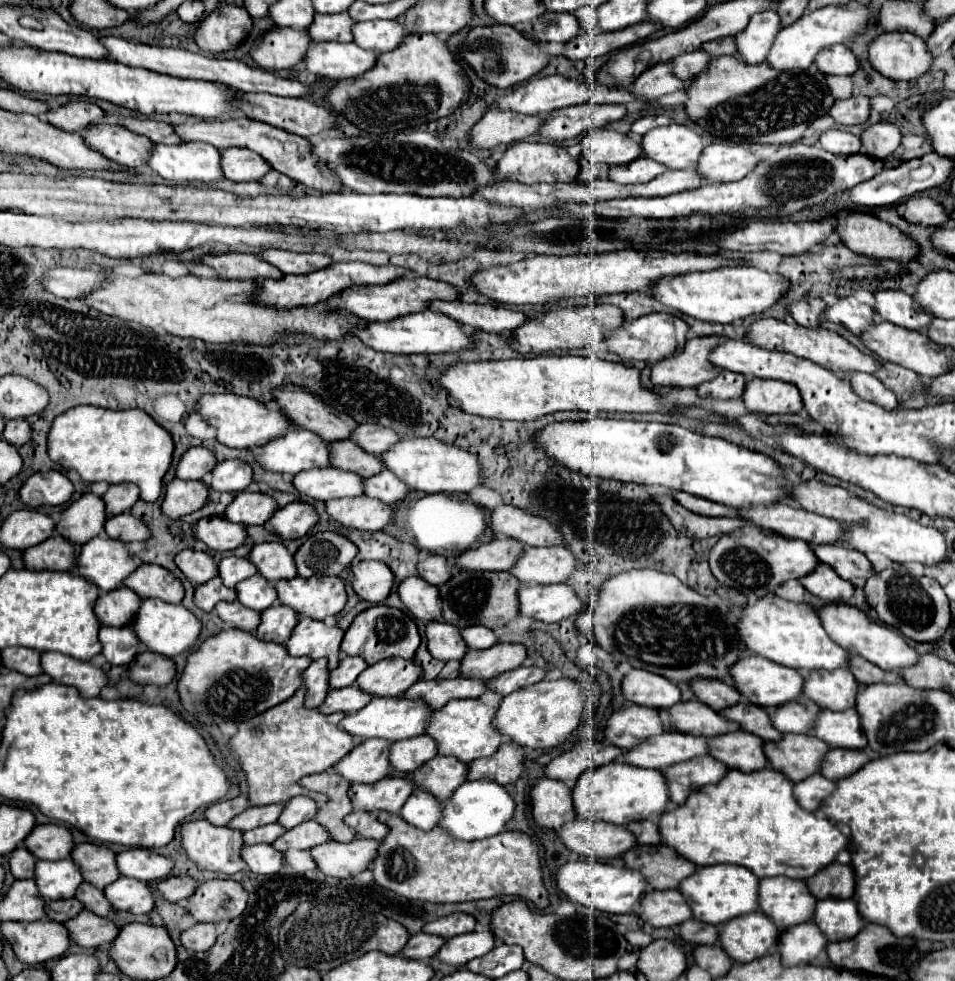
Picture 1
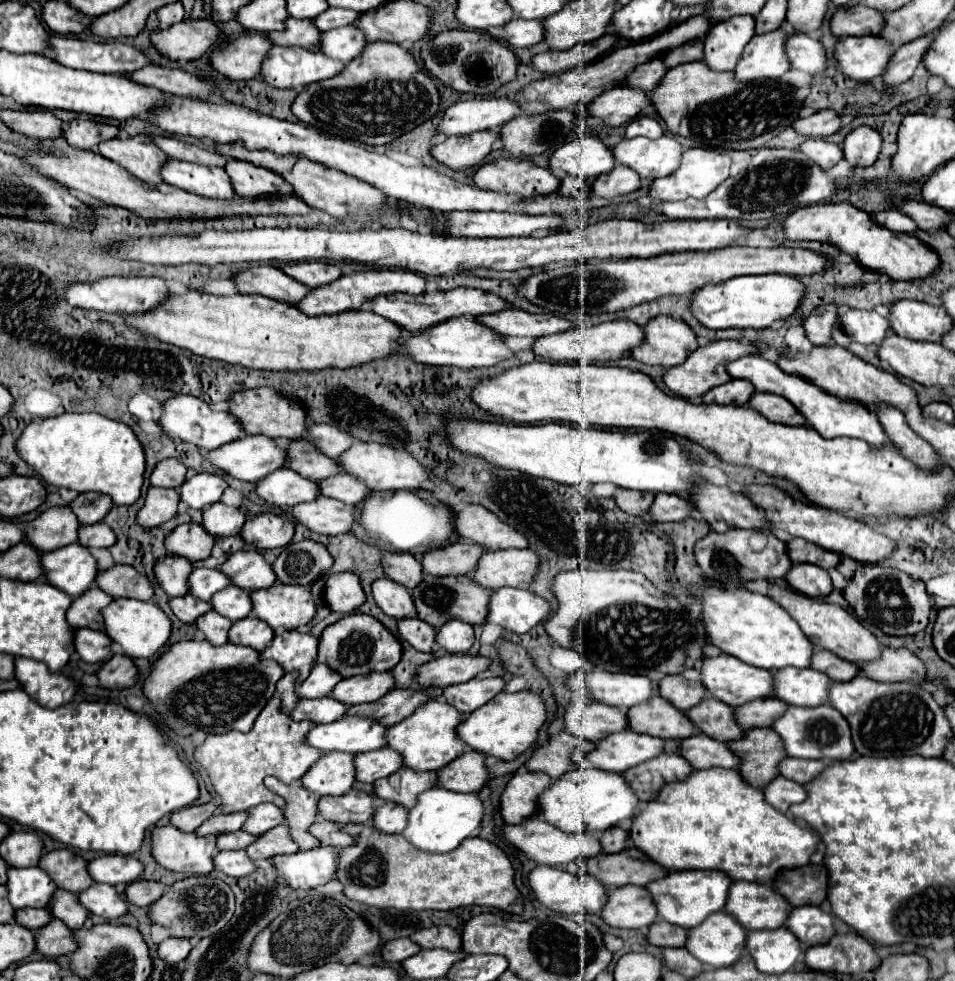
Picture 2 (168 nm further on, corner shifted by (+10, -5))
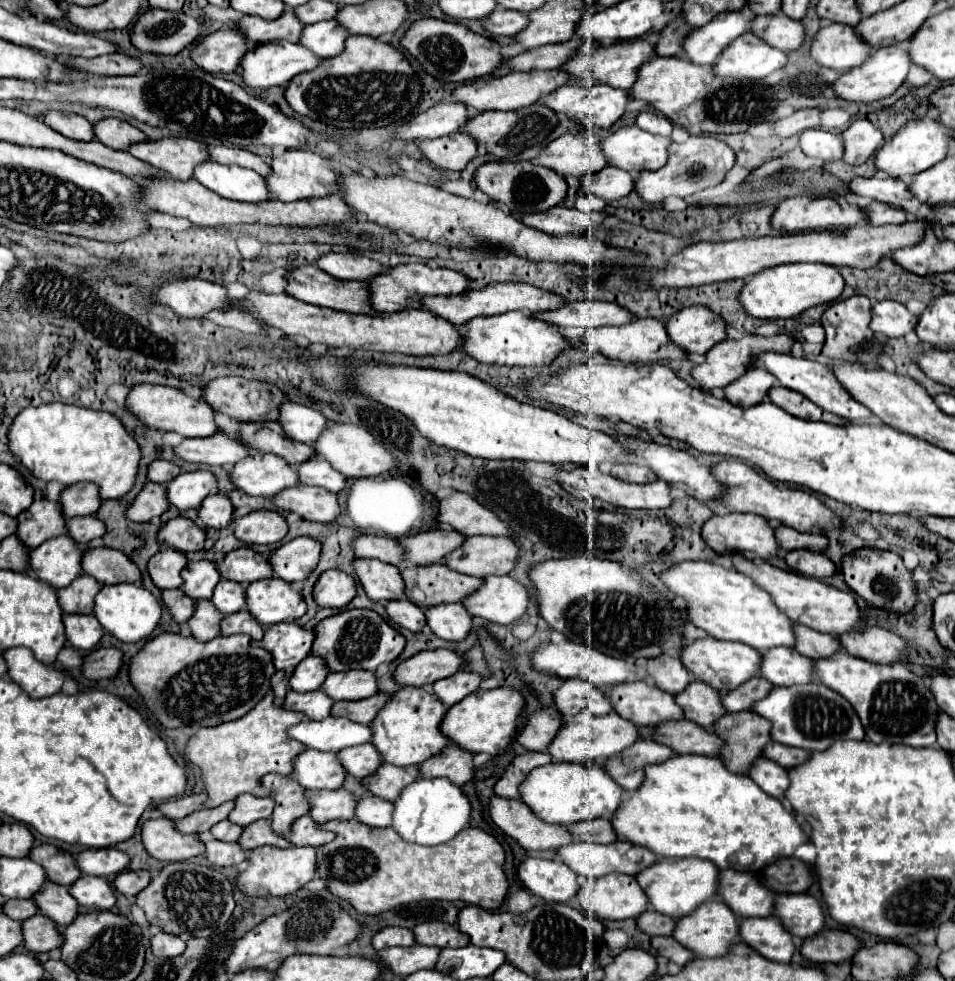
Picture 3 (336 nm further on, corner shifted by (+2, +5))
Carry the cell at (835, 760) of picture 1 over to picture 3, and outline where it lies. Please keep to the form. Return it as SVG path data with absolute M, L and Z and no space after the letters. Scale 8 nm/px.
M768 742L768 746L764 746L762 756L768 756L770 760L774 760L776 764L784 766L784 768L794 768L798 764L802 764L808 758L806 750L800 748L790 748L778 742Z

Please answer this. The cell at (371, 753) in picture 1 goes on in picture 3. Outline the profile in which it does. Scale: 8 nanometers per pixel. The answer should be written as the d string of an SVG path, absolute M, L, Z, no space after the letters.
M304 750L292 760L290 776L306 790L338 790L346 774L336 762L336 754Z

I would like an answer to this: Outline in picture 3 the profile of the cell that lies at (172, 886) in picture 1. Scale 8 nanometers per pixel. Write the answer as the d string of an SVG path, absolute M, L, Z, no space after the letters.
M126 870L124 874L118 874L114 878L112 886L118 894L136 896L140 890L144 890L144 884L148 884L148 882L150 882L150 872L146 872L146 870L138 870L138 872Z

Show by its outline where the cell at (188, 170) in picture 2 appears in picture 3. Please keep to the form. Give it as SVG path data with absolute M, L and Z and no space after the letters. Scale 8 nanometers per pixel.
M206 162L204 166L196 168L194 178L208 190L228 200L238 202L270 200L266 180L254 170L244 170L240 166L224 166L218 162Z

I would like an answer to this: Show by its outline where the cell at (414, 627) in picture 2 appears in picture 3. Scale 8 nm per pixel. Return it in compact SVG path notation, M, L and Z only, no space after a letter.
M406 598L384 602L384 608L386 608L386 614L390 616L392 622L396 622L398 626L404 626L404 628L408 628L412 632L420 632L426 626L422 608L408 602Z

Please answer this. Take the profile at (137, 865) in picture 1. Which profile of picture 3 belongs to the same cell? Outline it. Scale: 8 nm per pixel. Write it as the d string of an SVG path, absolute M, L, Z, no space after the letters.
M116 848L82 850L74 856L76 868L88 876L116 876L126 870L130 858Z

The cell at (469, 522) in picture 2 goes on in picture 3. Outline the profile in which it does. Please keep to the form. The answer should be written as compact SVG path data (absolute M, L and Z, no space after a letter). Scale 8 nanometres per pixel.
M454 492L448 498L442 498L436 520L450 524L456 532L466 538L478 534L510 536L506 522L500 522L496 514L492 514L488 508L484 508L464 492Z

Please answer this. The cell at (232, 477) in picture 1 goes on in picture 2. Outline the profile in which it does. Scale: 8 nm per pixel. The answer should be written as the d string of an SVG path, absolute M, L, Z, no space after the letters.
M194 474L180 486L180 498L190 508L208 508L220 500L224 490L228 488L226 480L218 474Z

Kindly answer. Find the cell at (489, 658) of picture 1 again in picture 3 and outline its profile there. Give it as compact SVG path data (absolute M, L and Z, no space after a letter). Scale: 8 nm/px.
M428 650L400 662L394 670L394 680L400 686L434 684L436 680L456 674L464 662L464 656L458 656L452 650Z

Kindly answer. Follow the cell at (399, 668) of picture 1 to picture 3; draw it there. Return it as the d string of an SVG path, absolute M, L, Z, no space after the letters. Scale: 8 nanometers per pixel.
M366 670L330 672L320 690L332 700L362 700L378 692L376 674Z

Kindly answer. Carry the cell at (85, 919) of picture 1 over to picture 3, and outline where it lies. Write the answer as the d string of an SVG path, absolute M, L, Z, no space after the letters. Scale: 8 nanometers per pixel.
M36 914L22 922L22 940L30 952L50 952L54 948L60 948L62 936L50 918Z

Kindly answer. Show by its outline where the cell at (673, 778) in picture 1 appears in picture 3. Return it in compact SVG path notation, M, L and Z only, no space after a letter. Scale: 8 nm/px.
M638 740L620 754L608 758L604 762L604 770L622 786L624 792L634 792L642 784L644 766L664 762L670 756L672 750L668 750L668 746L662 746L654 740Z

